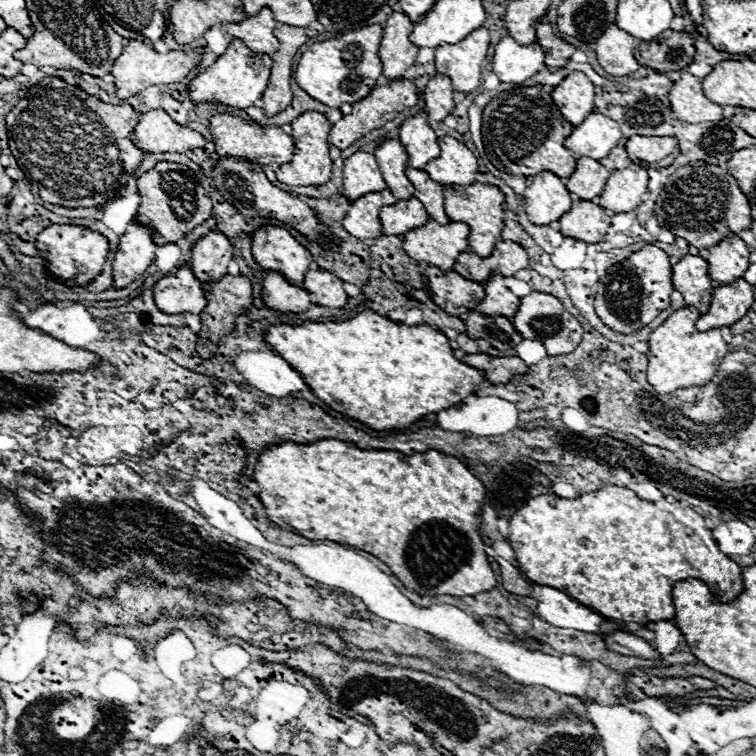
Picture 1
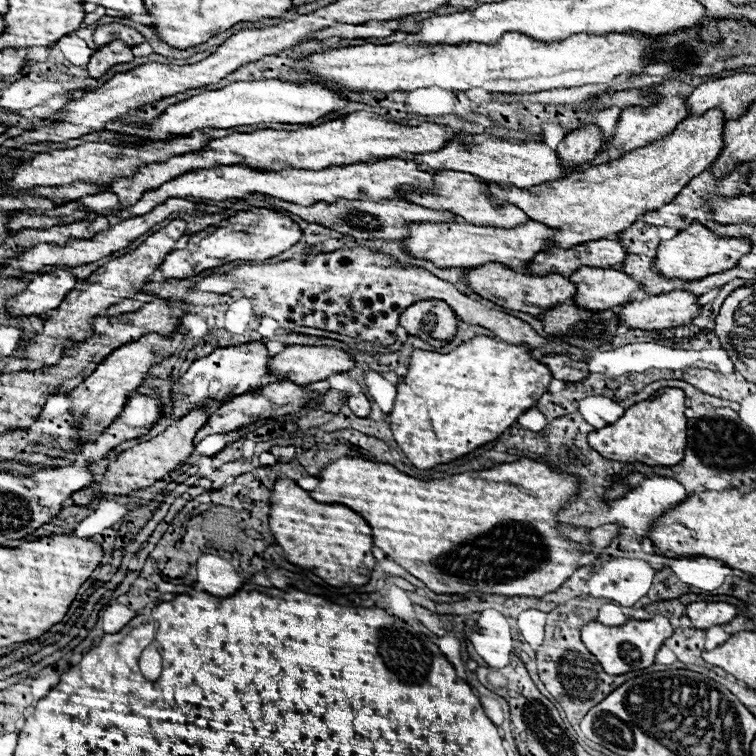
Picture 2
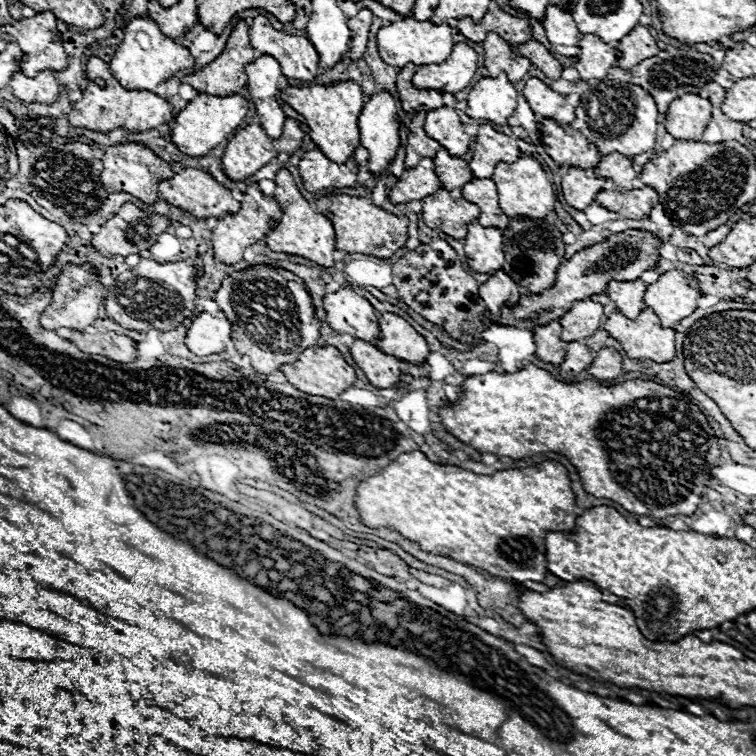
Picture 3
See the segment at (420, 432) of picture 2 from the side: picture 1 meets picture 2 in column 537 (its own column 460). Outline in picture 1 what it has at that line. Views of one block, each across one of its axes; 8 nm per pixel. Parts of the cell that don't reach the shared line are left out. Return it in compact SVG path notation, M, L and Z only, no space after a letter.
M364 310L356 318L340 324L274 324L266 332L266 342L280 358L284 358L288 364L292 364L292 368L296 368L302 374L306 384L322 402L336 408L336 412L348 414L350 418L364 422L372 430L406 428L416 420L424 418L426 414L436 414L438 410L452 408L460 404L464 398L472 396L486 380L486 374L482 370L476 370L454 356L450 340L440 330L434 330L430 326L396 324L376 314L374 310Z

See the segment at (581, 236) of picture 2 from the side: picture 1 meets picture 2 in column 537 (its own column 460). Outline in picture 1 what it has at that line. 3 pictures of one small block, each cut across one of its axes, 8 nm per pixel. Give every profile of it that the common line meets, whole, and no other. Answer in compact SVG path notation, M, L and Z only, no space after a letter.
M474 182L470 186L446 186L446 214L454 222L466 222L470 226L470 250L482 258L490 256L500 240L504 224L504 192L492 184Z

